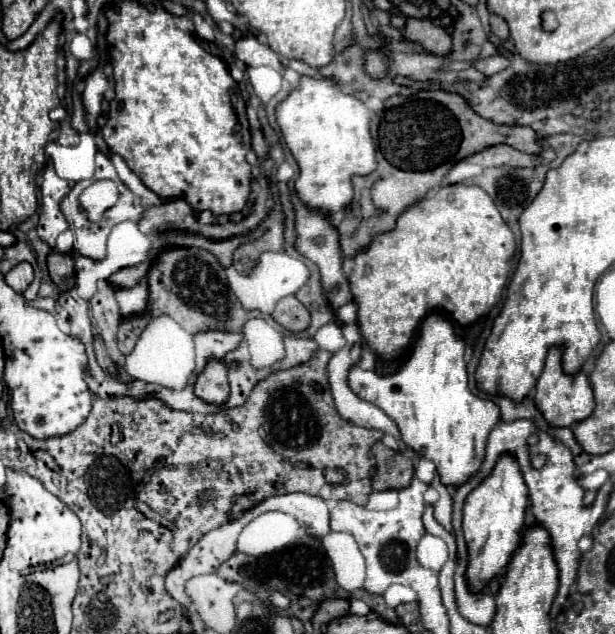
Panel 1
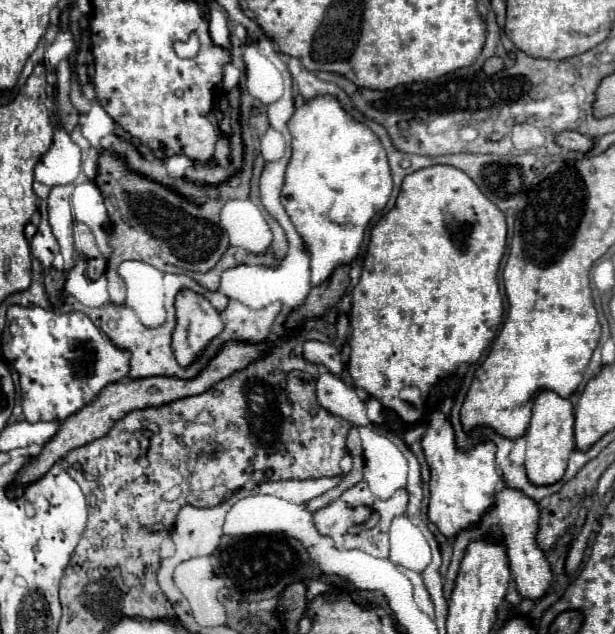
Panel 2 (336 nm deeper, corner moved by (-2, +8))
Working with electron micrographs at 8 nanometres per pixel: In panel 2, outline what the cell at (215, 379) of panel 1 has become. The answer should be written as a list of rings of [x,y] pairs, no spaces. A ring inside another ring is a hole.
[[[184,288],[176,294],[174,308],[176,308],[176,328],[172,332],[172,350],[174,350],[178,364],[188,366],[202,354],[206,344],[222,332],[224,322],[220,318],[220,312],[202,294],[196,294],[188,288]]]

